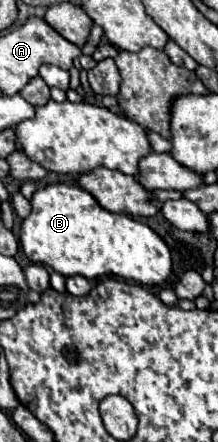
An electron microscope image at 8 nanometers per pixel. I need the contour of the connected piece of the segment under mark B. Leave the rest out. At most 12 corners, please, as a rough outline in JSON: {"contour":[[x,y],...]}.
{"contour":[[70,183],[34,193],[30,261],[158,285],[170,249]]}

